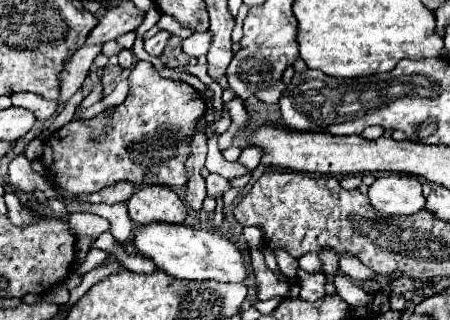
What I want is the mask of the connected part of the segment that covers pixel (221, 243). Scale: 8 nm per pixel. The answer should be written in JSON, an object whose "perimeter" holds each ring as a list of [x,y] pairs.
{"perimeter":[[[146,224],[140,226],[134,246],[142,256],[156,262],[160,270],[178,280],[218,280],[218,282],[244,282],[248,270],[242,252],[226,236],[204,228],[188,228],[182,224]]]}

